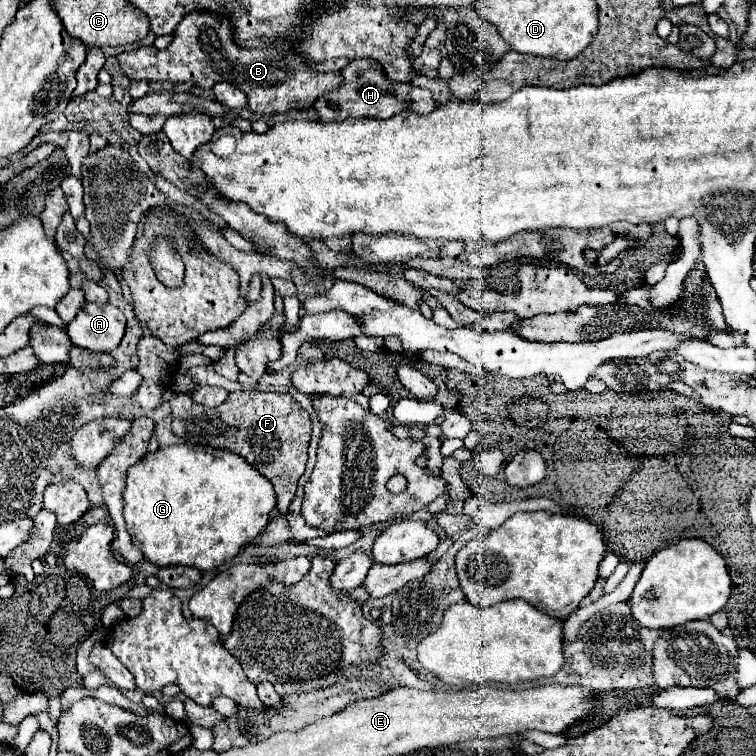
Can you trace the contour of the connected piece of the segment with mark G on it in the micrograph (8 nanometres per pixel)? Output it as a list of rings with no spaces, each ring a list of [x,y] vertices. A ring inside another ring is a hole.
[[[188,442],[172,444],[142,456],[136,466],[128,468],[124,488],[124,518],[132,536],[132,544],[144,552],[156,566],[194,566],[198,570],[214,570],[224,560],[236,556],[256,536],[260,536],[276,508],[276,494],[272,484],[260,476],[242,456],[216,450],[208,446],[194,446]]]

